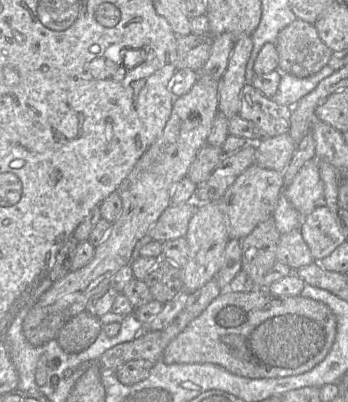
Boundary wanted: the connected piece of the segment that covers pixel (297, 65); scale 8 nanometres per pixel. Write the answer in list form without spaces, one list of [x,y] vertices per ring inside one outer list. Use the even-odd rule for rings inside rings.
[[[298,18],[279,32],[274,45],[279,57],[277,70],[298,78],[319,72],[332,55],[315,26]]]

